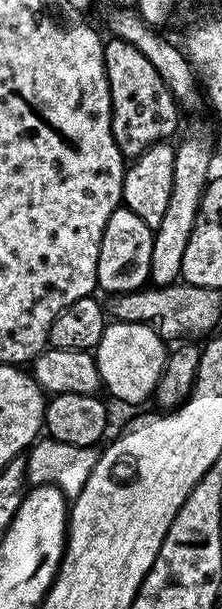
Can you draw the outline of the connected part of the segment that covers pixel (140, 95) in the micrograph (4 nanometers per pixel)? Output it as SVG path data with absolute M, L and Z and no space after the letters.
M111 37L105 43L106 48L106 75L108 76L108 88L110 89L110 123L114 133L114 143L120 148L120 152L127 159L133 160L142 154L150 146L157 146L178 126L178 114L180 107L166 87L166 81L160 76L156 68L152 68L152 60L144 56L132 44L124 40Z

